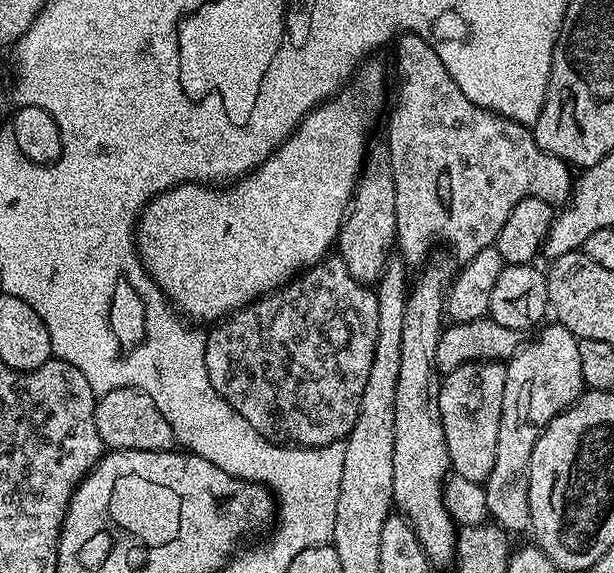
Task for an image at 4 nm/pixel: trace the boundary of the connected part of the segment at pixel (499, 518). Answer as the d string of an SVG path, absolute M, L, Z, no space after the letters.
M544 324L534 334L535 338L528 345L526 342L506 362L501 427L497 427L497 455L493 455L493 471L489 471L483 485L490 520L502 525L511 535L526 534L531 528L527 468L540 432L557 414L569 408L585 389L579 338L574 337L564 325L550 324Z

